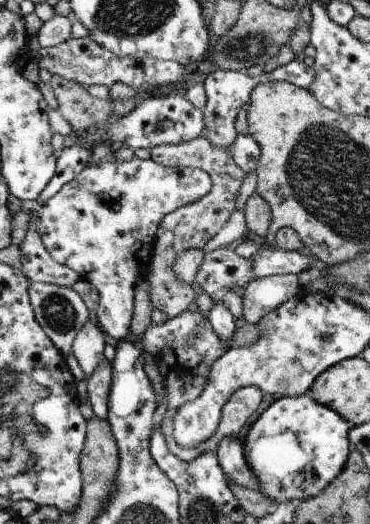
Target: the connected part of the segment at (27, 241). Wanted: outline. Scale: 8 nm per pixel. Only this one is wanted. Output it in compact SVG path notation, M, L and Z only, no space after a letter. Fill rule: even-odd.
M32 211L31 214L28 232L19 246L23 272L30 282L50 283L64 288L74 286L81 279L74 270L61 265L50 256L39 230L36 230L36 220L39 220L37 212Z

